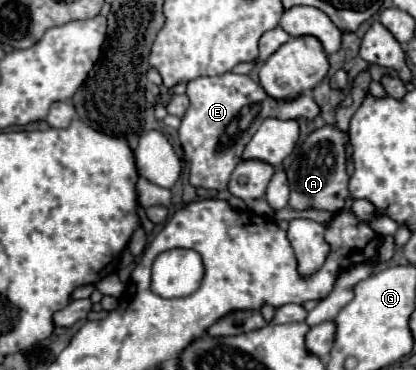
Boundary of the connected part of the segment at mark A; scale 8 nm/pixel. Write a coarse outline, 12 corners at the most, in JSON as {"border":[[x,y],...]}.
{"border":[[315,129],[287,169],[297,211],[349,197],[349,135]]}

